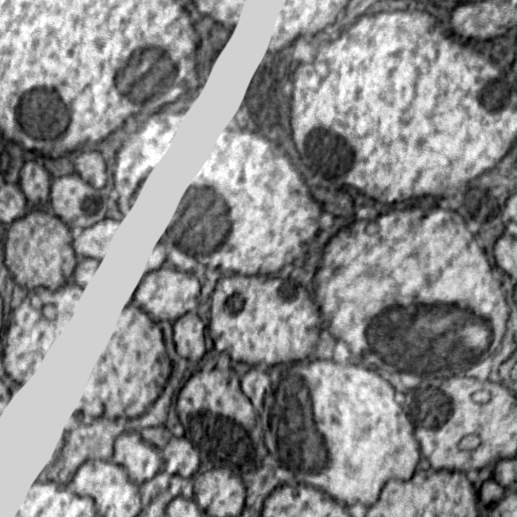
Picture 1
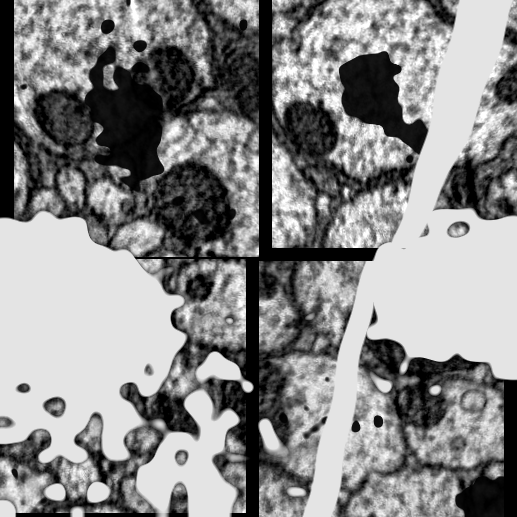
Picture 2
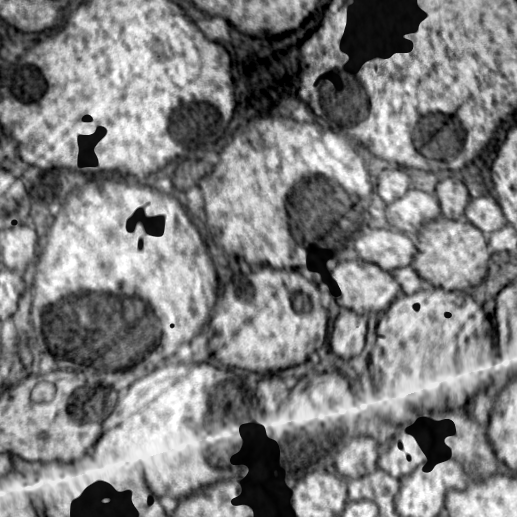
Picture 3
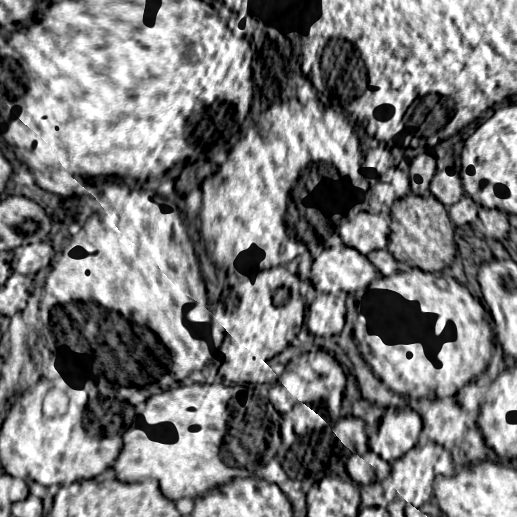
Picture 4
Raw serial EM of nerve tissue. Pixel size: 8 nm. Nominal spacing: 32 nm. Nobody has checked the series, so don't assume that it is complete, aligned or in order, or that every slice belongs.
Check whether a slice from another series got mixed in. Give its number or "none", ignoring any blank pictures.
none

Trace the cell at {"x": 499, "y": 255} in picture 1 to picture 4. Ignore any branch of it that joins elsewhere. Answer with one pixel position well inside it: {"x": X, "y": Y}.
{"x": 31, "y": 259}

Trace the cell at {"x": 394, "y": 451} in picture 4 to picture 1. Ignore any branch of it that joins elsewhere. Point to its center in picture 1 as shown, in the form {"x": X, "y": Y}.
{"x": 141, "y": 461}

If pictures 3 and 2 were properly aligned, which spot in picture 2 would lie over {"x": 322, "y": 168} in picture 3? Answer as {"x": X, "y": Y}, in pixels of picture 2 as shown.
{"x": 187, "y": 154}

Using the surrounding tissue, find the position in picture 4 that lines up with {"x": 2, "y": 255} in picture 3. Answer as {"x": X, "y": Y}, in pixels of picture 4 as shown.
{"x": 17, "y": 264}

